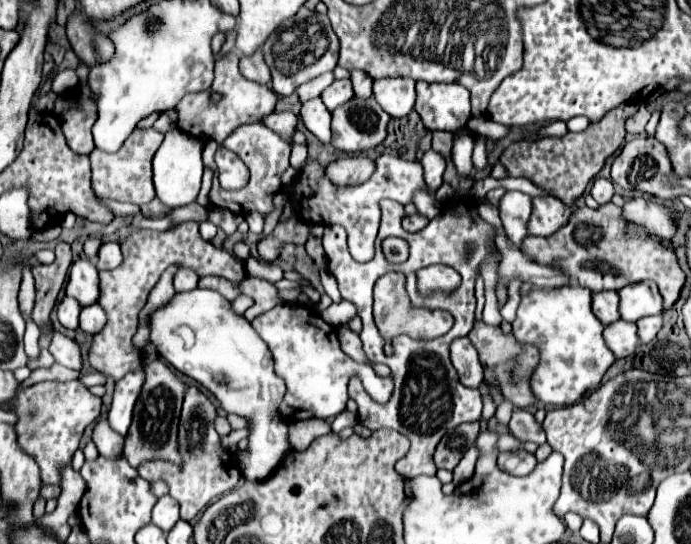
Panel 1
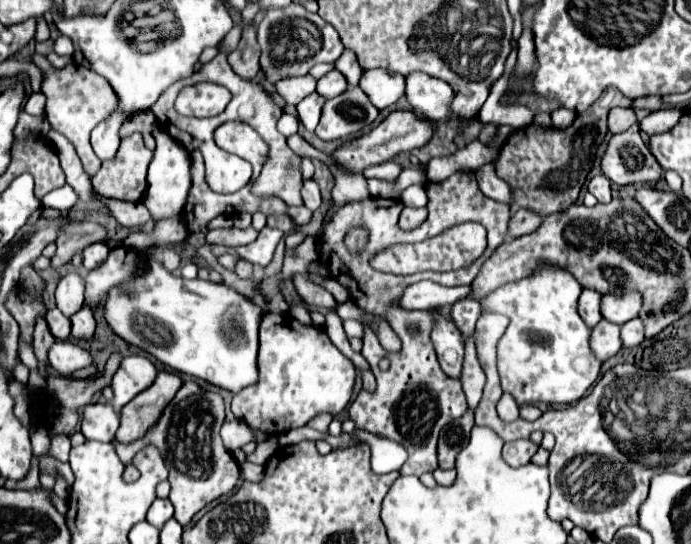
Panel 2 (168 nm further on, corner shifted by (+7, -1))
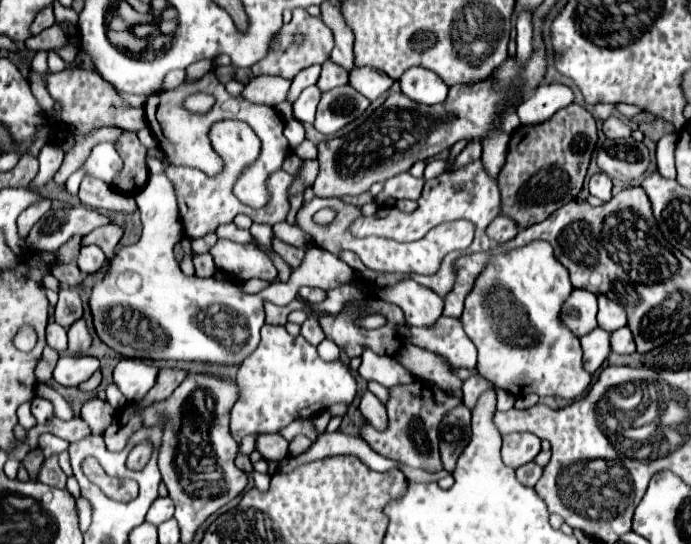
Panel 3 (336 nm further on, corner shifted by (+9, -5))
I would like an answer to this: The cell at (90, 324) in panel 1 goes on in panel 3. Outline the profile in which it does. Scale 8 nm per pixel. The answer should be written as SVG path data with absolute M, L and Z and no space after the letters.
M76 320L68 328L68 354L86 354L90 348L90 334L84 320Z

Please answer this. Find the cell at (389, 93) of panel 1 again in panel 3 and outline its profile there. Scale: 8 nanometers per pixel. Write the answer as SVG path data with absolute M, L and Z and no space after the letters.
M352 68L350 72L350 86L364 94L368 100L382 96L392 86L392 82L394 80L390 76L384 76L384 72L374 68Z

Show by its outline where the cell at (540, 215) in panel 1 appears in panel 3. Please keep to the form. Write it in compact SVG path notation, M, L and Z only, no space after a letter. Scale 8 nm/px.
M498 216L496 220L492 220L492 224L488 224L486 228L488 232L488 238L496 244L504 244L508 240L512 240L516 234L518 234L518 226L506 218L506 216Z

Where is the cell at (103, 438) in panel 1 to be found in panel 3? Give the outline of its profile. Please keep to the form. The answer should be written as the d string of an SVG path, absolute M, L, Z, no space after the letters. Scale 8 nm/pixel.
M90 398L82 404L80 416L86 420L86 424L92 428L92 434L104 434L104 430L114 420L114 408L100 398Z

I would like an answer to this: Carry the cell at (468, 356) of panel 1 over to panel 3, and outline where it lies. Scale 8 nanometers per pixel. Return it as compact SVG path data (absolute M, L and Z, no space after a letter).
M400 280L392 288L378 292L382 300L388 300L402 308L406 324L410 326L430 326L442 316L444 300L430 288L416 284L414 280Z

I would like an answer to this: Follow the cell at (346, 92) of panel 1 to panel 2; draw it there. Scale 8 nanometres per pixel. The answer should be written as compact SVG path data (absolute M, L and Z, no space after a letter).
M332 70L332 72L328 72L326 76L322 76L322 78L318 80L316 92L318 92L320 96L324 96L324 98L330 100L330 98L346 92L346 78L344 78L338 70Z

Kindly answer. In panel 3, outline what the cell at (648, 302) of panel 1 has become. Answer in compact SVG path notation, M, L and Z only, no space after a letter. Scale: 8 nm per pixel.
M598 296L598 326L606 332L614 332L616 328L626 326L626 312L620 304L608 300L606 296Z

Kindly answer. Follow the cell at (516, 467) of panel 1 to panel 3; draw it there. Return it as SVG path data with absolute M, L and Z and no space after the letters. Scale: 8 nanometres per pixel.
M512 432L510 436L502 436L502 462L510 468L520 468L536 458L540 452L540 438L528 432Z

